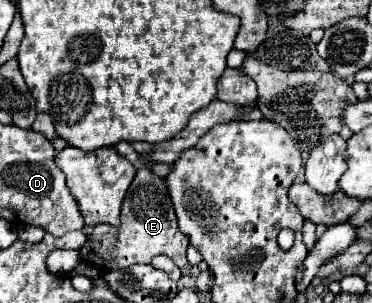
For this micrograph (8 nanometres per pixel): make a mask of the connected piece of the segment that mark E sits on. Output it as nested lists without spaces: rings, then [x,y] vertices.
[[[146,168],[138,170],[126,192],[120,220],[122,224],[118,228],[100,224],[90,232],[88,244],[84,244],[80,250],[86,262],[94,264],[100,270],[118,270],[132,264],[150,264],[152,256],[166,254],[178,264],[182,274],[190,274],[192,266],[186,260],[186,248],[190,242],[188,236],[178,230],[178,220],[164,178],[156,176],[152,170]]]

